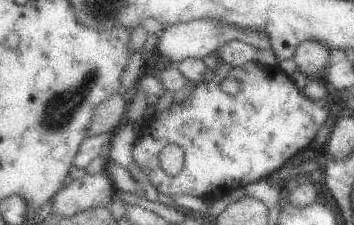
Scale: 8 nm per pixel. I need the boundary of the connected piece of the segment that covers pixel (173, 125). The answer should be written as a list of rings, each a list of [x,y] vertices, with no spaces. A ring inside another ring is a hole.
[[[256,61],[244,63],[240,67],[220,65],[218,71],[211,72],[202,83],[190,88],[190,95],[181,104],[172,104],[170,109],[158,113],[156,117],[144,119],[145,124],[132,147],[132,159],[160,193],[168,196],[194,196],[206,201],[217,199],[226,192],[268,178],[285,167],[302,149],[313,144],[316,133],[331,114],[332,98],[313,100],[304,95],[302,90],[278,65],[270,66]],[[227,78],[236,79],[240,83],[240,91],[236,95],[220,89],[220,83]],[[168,145],[178,145],[184,151],[184,166],[174,176],[164,173],[160,167],[160,153]]]

